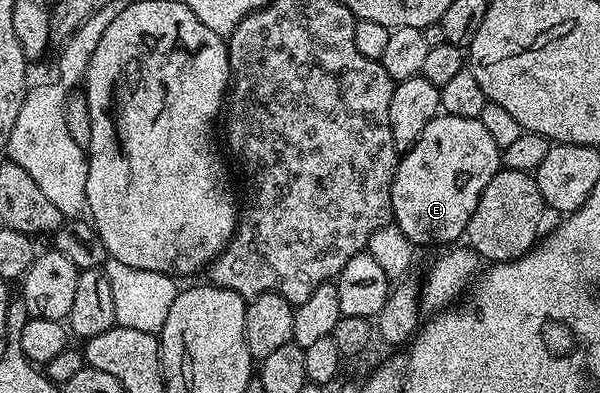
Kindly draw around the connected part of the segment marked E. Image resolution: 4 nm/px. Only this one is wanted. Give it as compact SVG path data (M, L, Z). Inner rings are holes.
M440 115L429 123L429 127L425 127L425 131L421 131L421 135L415 140L414 145L406 150L400 156L399 165L395 169L395 178L393 179L393 187L391 188L391 216L394 224L399 226L400 231L409 238L416 247L423 247L423 245L443 245L448 243L455 243L455 241L464 236L467 232L467 224L473 215L473 211L477 209L477 199L481 199L481 191L485 191L485 187L489 183L489 179L494 173L499 172L501 168L501 151L497 147L497 143L493 143L493 139L489 136L489 131L485 131L485 123L481 123L478 117L473 119L461 119L460 117L448 117Z

